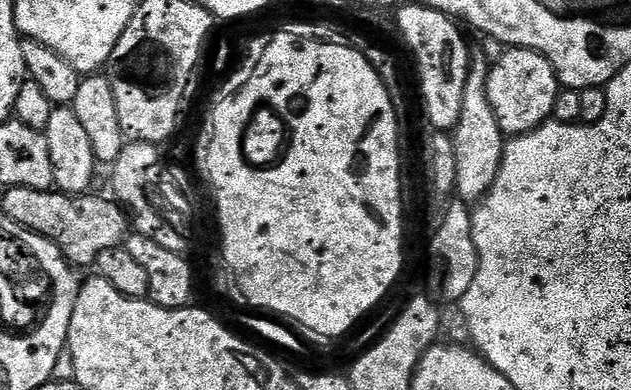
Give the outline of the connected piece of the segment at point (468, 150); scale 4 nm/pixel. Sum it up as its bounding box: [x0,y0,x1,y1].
[452,58,507,206]

